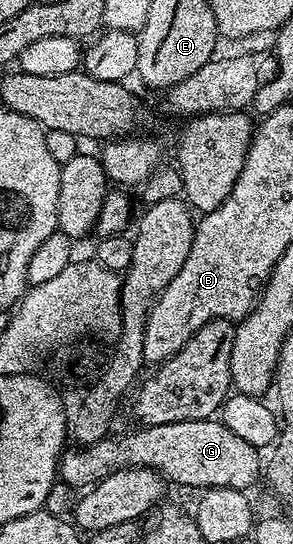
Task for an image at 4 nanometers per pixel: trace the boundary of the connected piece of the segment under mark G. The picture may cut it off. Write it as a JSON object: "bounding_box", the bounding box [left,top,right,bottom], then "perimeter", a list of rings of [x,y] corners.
{"bounding_box":[57,418,261,491],"perimeter":[[[218,418],[197,421],[177,421],[169,425],[153,425],[135,429],[132,435],[120,439],[108,437],[82,449],[64,450],[57,472],[71,487],[86,489],[100,483],[106,475],[126,467],[148,467],[162,475],[168,484],[180,483],[183,487],[228,487],[247,491],[250,483],[261,475],[260,452],[249,441],[237,437]]]}

